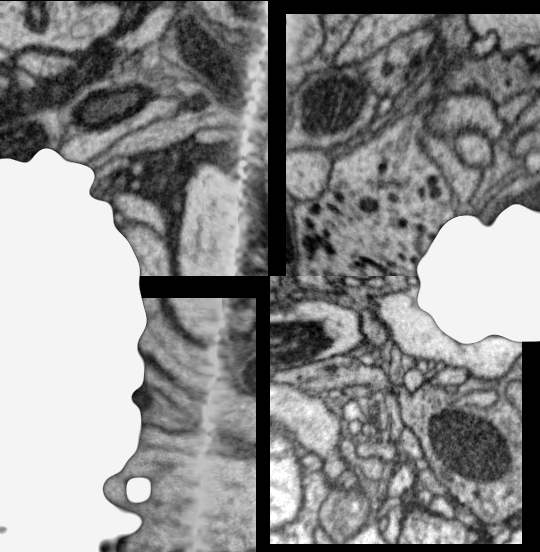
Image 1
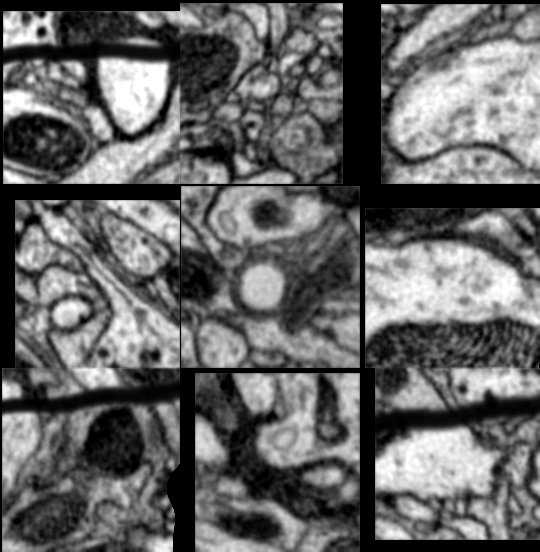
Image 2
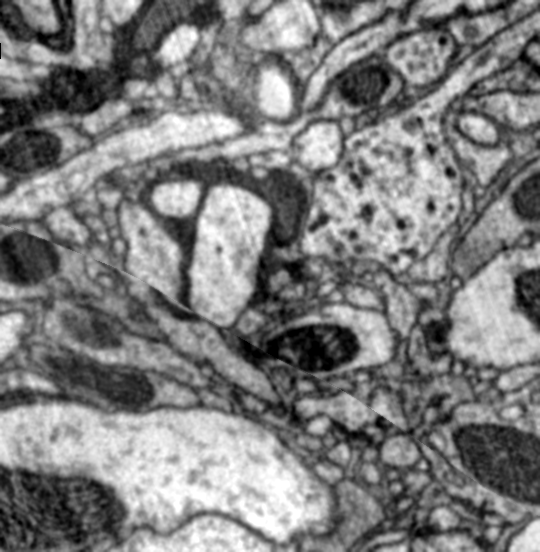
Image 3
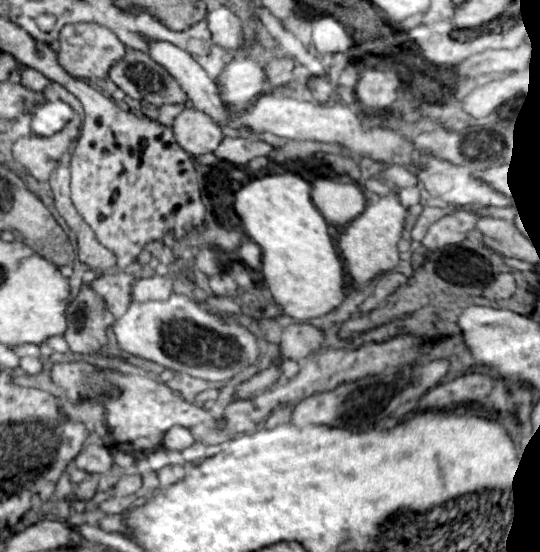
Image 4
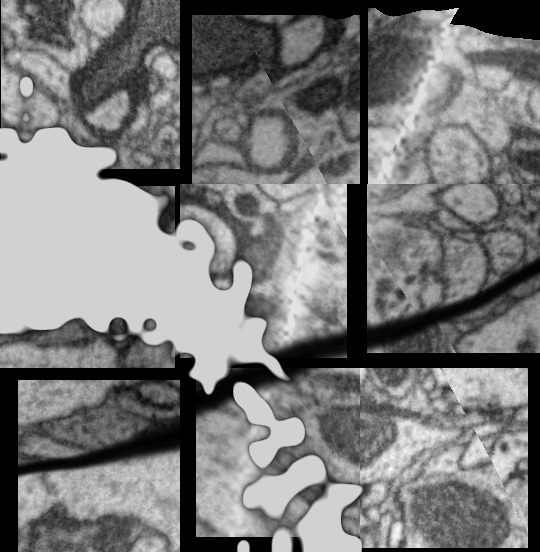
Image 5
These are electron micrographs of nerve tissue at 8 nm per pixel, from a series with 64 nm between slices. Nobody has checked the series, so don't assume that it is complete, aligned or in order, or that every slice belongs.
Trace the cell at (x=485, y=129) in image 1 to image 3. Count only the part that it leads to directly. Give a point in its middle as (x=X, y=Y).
(x=516, y=111)

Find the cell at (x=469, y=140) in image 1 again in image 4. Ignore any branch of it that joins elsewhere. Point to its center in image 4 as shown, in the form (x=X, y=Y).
(x=51, y=117)

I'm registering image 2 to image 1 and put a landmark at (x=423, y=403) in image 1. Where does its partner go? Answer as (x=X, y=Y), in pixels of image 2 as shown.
(x=246, y=35)

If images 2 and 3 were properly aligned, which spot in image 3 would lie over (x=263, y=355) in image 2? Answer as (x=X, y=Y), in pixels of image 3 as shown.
(x=275, y=155)

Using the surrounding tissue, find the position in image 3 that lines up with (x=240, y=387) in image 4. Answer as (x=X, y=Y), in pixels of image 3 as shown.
(x=259, y=373)

